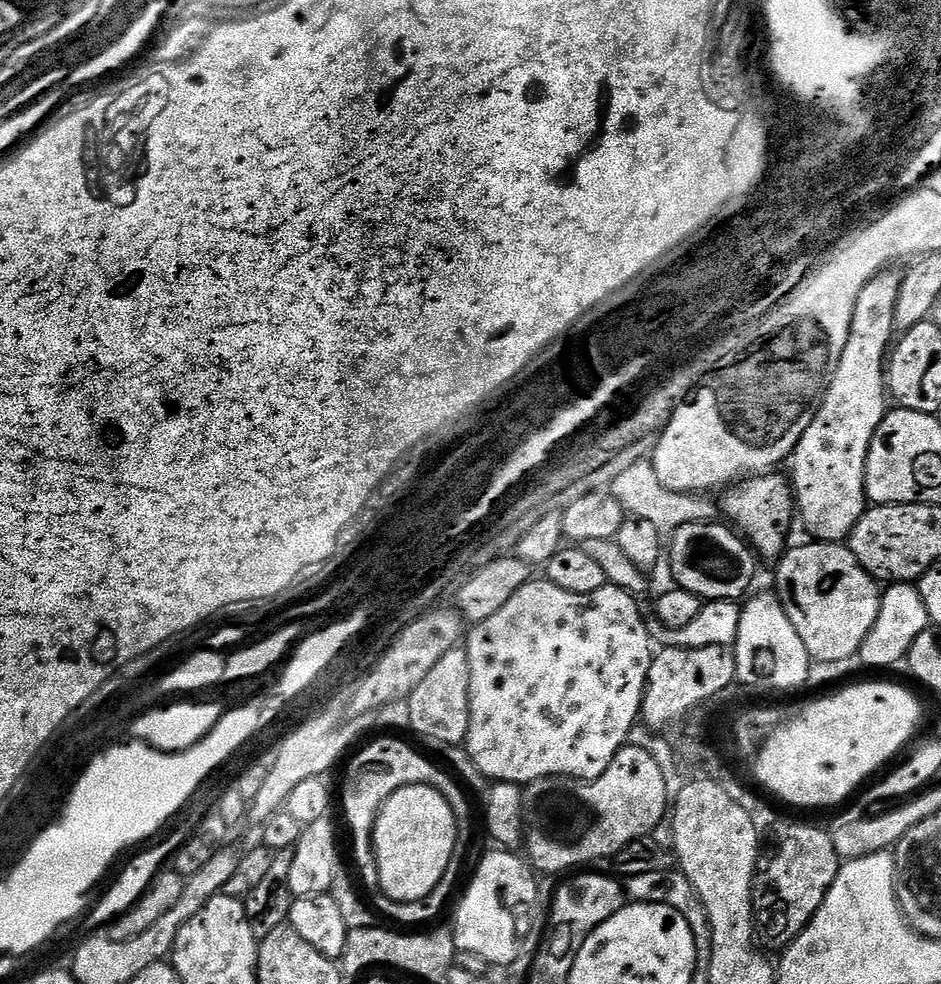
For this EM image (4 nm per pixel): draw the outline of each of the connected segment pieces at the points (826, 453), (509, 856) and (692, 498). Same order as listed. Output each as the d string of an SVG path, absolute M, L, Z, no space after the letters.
M896 270L879 272L862 286L846 346L834 362L810 426L806 426L790 457L790 483L799 523L804 523L805 530L812 535L809 537L820 542L847 541L866 510L864 463L876 428L884 421L886 353L894 336L896 298L902 279L899 271L892 271Z
M495 851L488 852L481 858L480 865L456 908L456 917L450 921L450 927L457 952L478 954L478 958L482 958L490 966L507 966L514 962L522 947L520 935L531 924L533 941L543 939L547 911L541 900L536 898L537 877L533 869L528 866L523 868L515 851Z
M639 461L611 479L610 491L631 517L651 523L662 540L669 539L678 526L712 522L720 514L719 505L711 497L667 490L658 482L652 463Z

